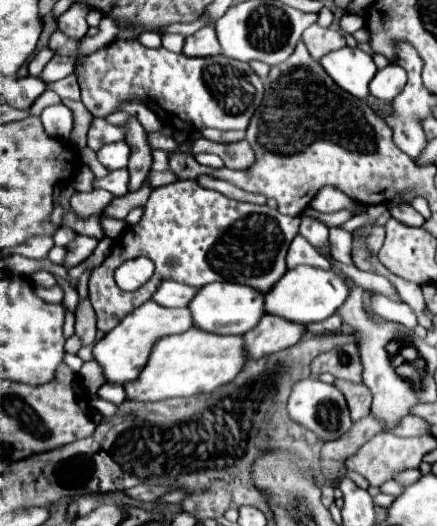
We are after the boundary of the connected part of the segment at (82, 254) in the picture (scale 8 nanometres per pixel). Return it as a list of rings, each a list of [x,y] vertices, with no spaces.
[[[76,236],[76,238],[66,246],[68,254],[66,254],[66,264],[64,264],[64,266],[66,266],[66,268],[72,268],[72,266],[80,264],[82,260],[86,260],[86,258],[94,252],[96,244],[98,244],[96,238],[90,238],[90,236]]]

